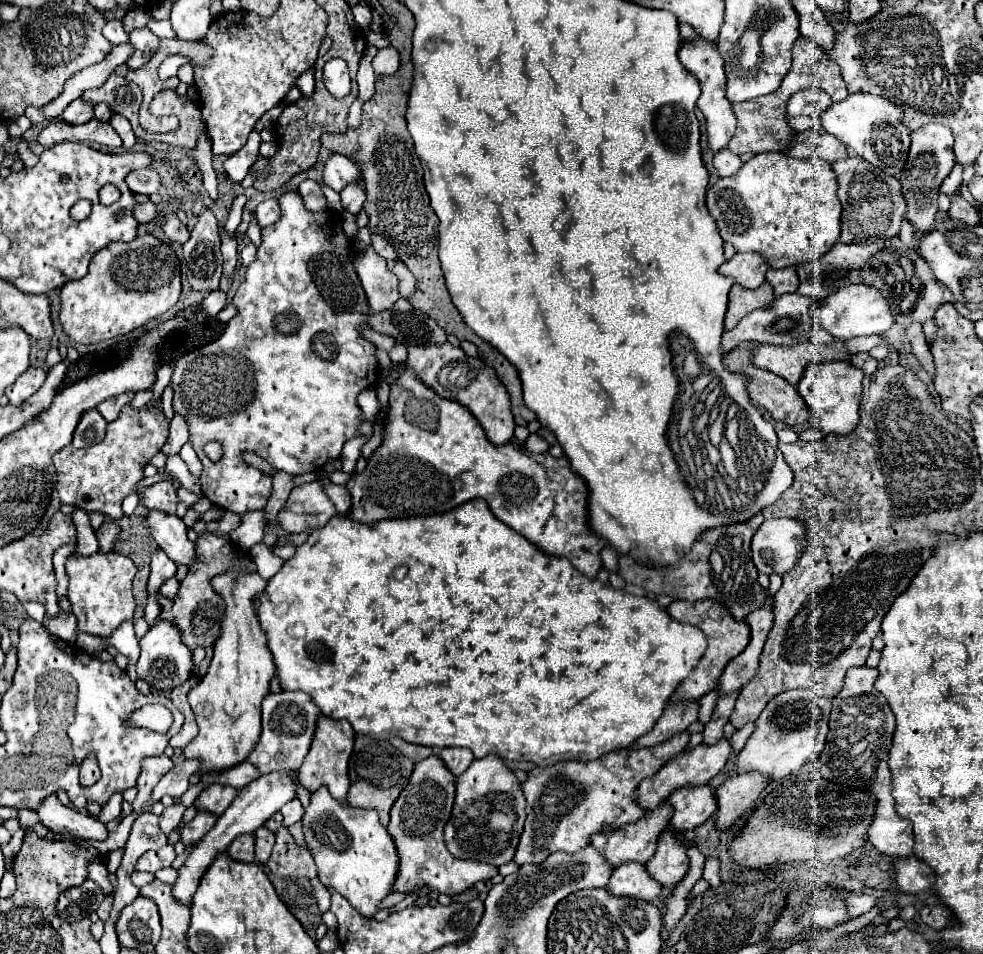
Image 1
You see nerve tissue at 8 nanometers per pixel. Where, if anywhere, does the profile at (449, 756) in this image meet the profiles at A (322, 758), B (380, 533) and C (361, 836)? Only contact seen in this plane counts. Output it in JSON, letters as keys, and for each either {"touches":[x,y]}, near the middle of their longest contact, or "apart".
{"A":"apart","B":{"touches":[459,746]},"C":"apart"}

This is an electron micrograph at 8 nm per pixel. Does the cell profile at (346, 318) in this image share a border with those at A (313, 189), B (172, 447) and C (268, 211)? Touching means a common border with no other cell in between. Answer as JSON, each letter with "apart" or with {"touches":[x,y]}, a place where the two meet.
{"A":{"touches":[306,206]},"B":{"touches":[186,423]},"C":{"touches":[279,217]}}

